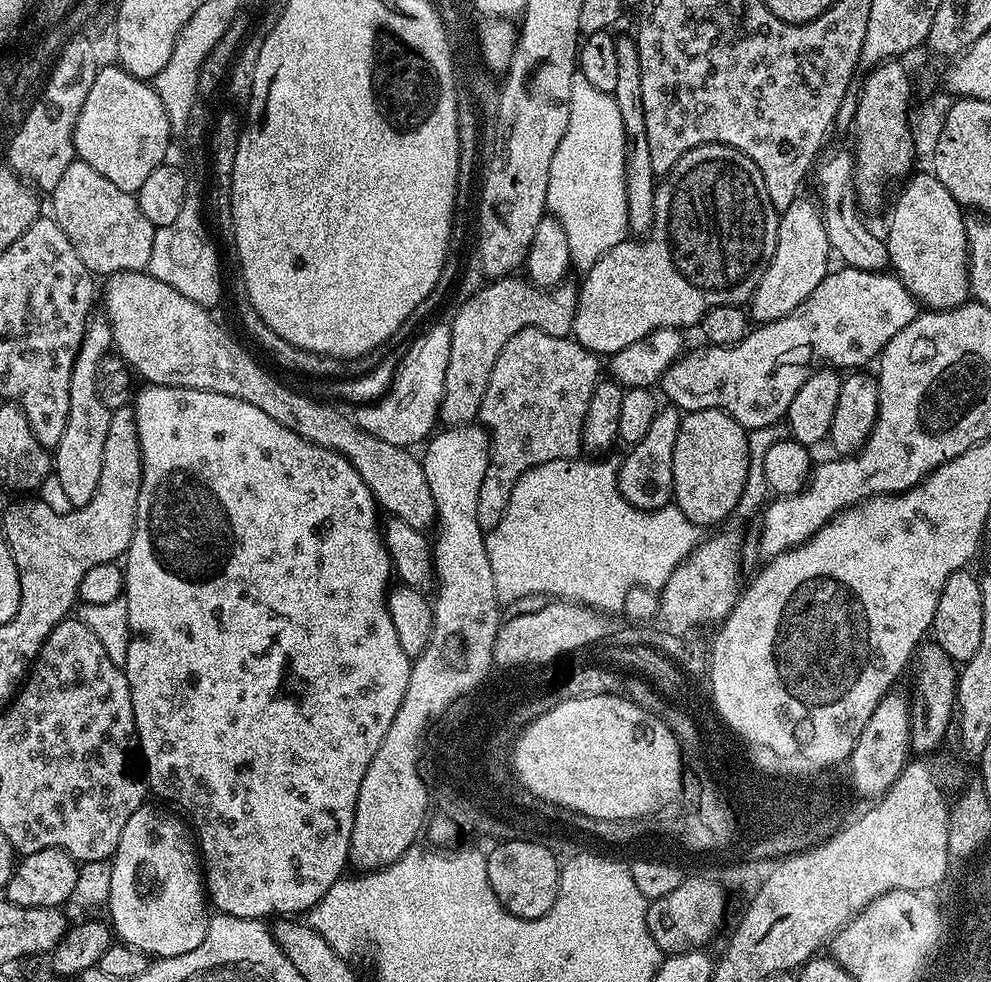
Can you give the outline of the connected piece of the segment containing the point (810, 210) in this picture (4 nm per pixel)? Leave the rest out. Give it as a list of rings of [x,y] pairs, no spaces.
[[[798,198],[786,211],[779,213],[780,225],[774,258],[770,266],[766,266],[752,299],[746,305],[753,325],[769,324],[778,318],[786,318],[790,310],[806,302],[806,298],[818,290],[818,282],[822,282],[822,278],[829,274],[830,245],[824,229],[824,217],[815,199],[804,199]]]

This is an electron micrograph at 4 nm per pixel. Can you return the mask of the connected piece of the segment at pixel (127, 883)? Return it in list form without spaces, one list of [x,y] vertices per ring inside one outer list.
[[[145,802],[141,804],[138,810],[134,810],[134,814],[130,814],[130,818],[126,822],[126,827],[122,829],[122,838],[118,838],[116,854],[110,861],[112,866],[112,873],[110,874],[110,902],[108,903],[106,913],[107,919],[110,921],[110,927],[117,941],[126,943],[132,948],[137,948],[138,951],[144,953],[149,958],[181,956],[182,954],[190,954],[190,950],[198,950],[198,946],[202,946],[202,942],[206,938],[206,930],[208,929],[210,919],[210,904],[206,899],[206,881],[202,871],[202,857],[198,851],[197,841],[194,839],[189,825],[179,815],[177,815],[178,817],[171,816],[167,812],[169,809],[167,807],[164,808],[155,808],[151,802]]]

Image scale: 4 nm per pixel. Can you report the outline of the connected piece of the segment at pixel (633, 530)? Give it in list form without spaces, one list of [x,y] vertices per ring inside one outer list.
[[[584,459],[555,460],[534,466],[514,486],[502,522],[486,536],[490,570],[494,570],[496,595],[501,601],[551,594],[605,614],[619,613],[633,588],[663,589],[670,574],[700,543],[701,529],[680,508],[645,510],[630,506],[616,481],[617,465],[608,460],[591,464]]]

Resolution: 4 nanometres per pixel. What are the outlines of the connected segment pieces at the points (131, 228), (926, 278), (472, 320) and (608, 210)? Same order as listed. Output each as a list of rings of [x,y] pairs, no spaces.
[[[79,158],[72,161],[70,166],[66,166],[66,174],[58,182],[56,189],[50,194],[52,200],[52,212],[55,222],[62,226],[66,238],[78,250],[78,258],[97,277],[107,278],[116,272],[143,272],[150,262],[151,251],[154,245],[156,227],[142,214],[139,199],[133,193],[118,190],[110,178],[102,178],[94,166],[82,162]]]
[[[931,171],[918,172],[903,185],[892,212],[886,235],[888,262],[925,309],[957,308],[970,300],[966,212]]]
[[[496,278],[476,292],[450,320],[450,362],[446,368],[446,386],[440,403],[440,420],[448,426],[463,426],[479,417],[482,398],[490,382],[490,370],[502,346],[524,328],[537,328],[551,336],[568,336],[576,317],[578,295],[569,282],[561,282],[551,290],[537,288],[527,279]]]
[[[576,71],[572,76],[572,89],[570,90],[570,122],[566,126],[566,134],[562,134],[562,142],[558,142],[558,150],[554,150],[554,162],[550,162],[550,182],[546,186],[546,202],[548,203],[547,211],[556,217],[556,221],[566,230],[568,244],[572,247],[572,264],[575,267],[590,270],[604,255],[614,246],[618,246],[629,235],[628,215],[626,214],[626,130],[622,124],[622,110],[618,110],[618,102],[615,95],[611,92],[603,92],[590,82],[580,71]]]

